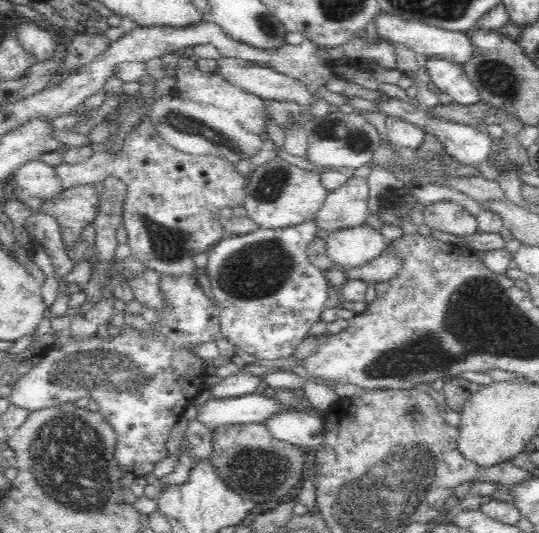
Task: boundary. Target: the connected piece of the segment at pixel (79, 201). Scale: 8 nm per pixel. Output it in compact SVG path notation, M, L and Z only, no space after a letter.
M80 185L61 190L55 197L45 200L39 212L57 220L61 242L69 249L79 242L81 232L96 218L100 196L92 185Z

